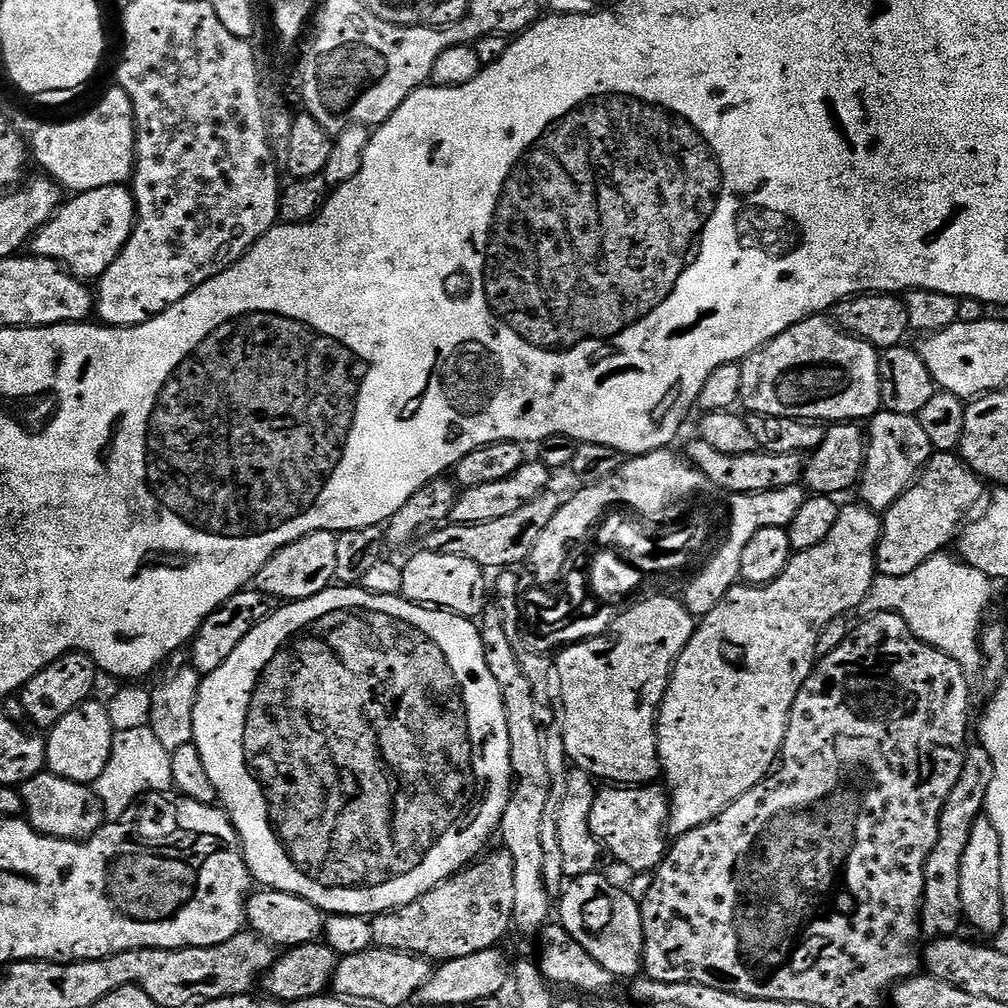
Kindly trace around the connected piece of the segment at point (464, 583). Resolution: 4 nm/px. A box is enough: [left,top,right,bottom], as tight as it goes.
[402,550,485,618]

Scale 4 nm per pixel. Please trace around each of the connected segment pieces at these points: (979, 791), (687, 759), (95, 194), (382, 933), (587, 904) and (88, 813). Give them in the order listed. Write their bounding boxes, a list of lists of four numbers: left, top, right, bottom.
[[918,754,992,937],[656,503,882,837],[30,184,136,282],[371,846,514,962],[563,871,644,978],[18,771,106,840]]

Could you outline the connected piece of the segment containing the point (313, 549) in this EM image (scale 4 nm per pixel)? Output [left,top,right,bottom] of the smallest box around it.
[254,532,338,602]

